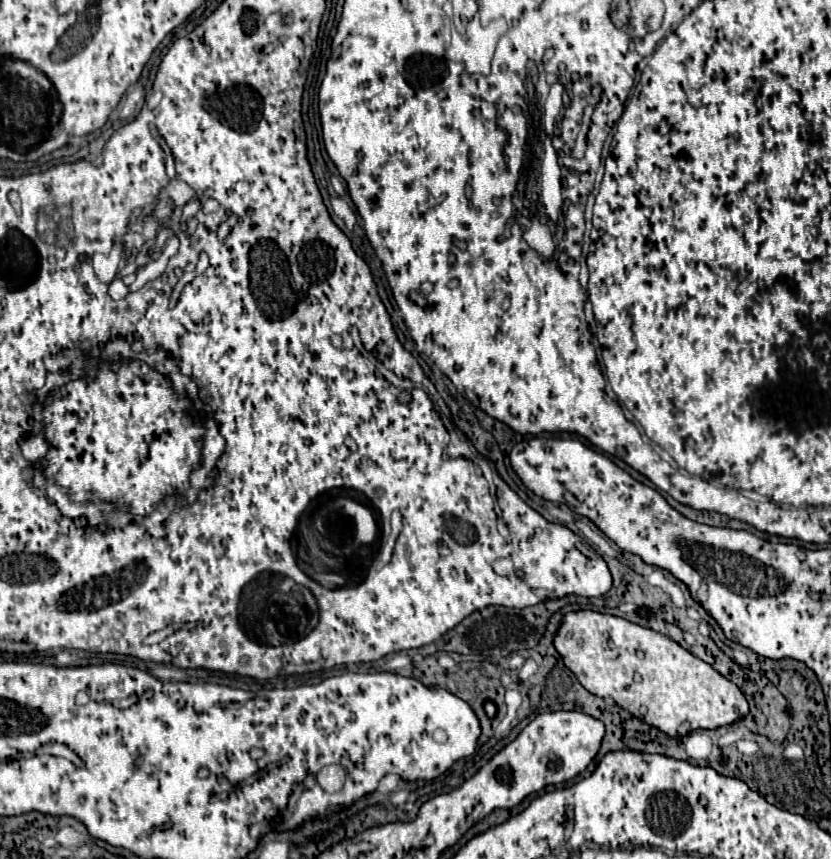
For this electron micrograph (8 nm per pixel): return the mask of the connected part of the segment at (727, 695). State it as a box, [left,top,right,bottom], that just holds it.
[553,609,749,737]

